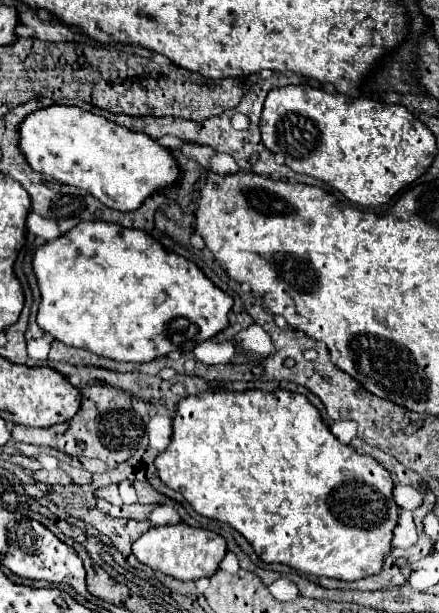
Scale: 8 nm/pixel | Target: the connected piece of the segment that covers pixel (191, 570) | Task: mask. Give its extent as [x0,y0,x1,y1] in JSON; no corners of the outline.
[133,522,227,580]

